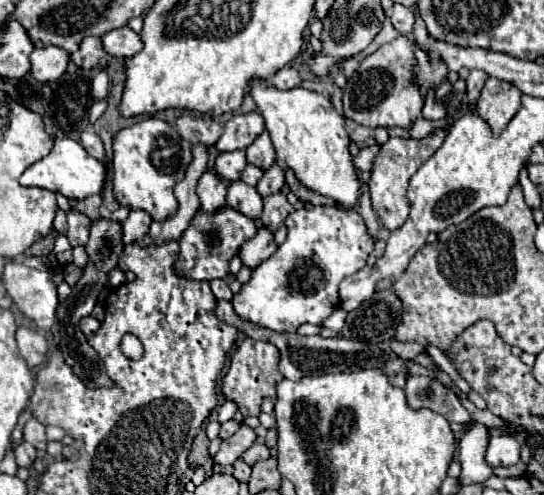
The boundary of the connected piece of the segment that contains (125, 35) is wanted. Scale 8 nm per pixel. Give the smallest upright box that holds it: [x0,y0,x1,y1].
[101,27,143,59]

